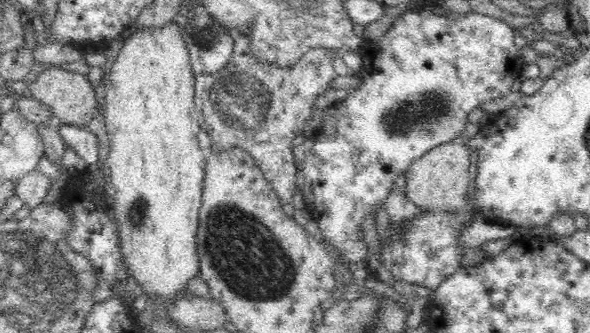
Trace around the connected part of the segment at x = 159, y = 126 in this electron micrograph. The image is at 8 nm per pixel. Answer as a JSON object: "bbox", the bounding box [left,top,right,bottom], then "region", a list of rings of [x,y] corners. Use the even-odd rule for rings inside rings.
{"bbox":[101,19,208,305],"region":[[[181,19],[168,21],[161,27],[138,27],[133,34],[124,39],[123,46],[114,60],[113,67],[106,76],[106,82],[102,84],[101,97],[103,99],[102,109],[105,116],[105,126],[109,136],[110,151],[106,163],[110,170],[111,186],[115,190],[115,200],[112,207],[115,210],[115,217],[118,220],[119,236],[121,238],[121,252],[124,255],[124,262],[131,271],[131,275],[140,283],[143,289],[143,297],[150,294],[161,296],[161,305],[165,305],[170,301],[189,295],[186,288],[189,280],[200,274],[200,259],[198,259],[198,244],[195,241],[199,225],[199,210],[202,206],[202,195],[204,188],[204,176],[206,170],[206,160],[208,152],[200,149],[196,134],[199,127],[197,112],[195,111],[195,73],[191,67],[191,59],[189,56],[186,41],[182,37]]]}

